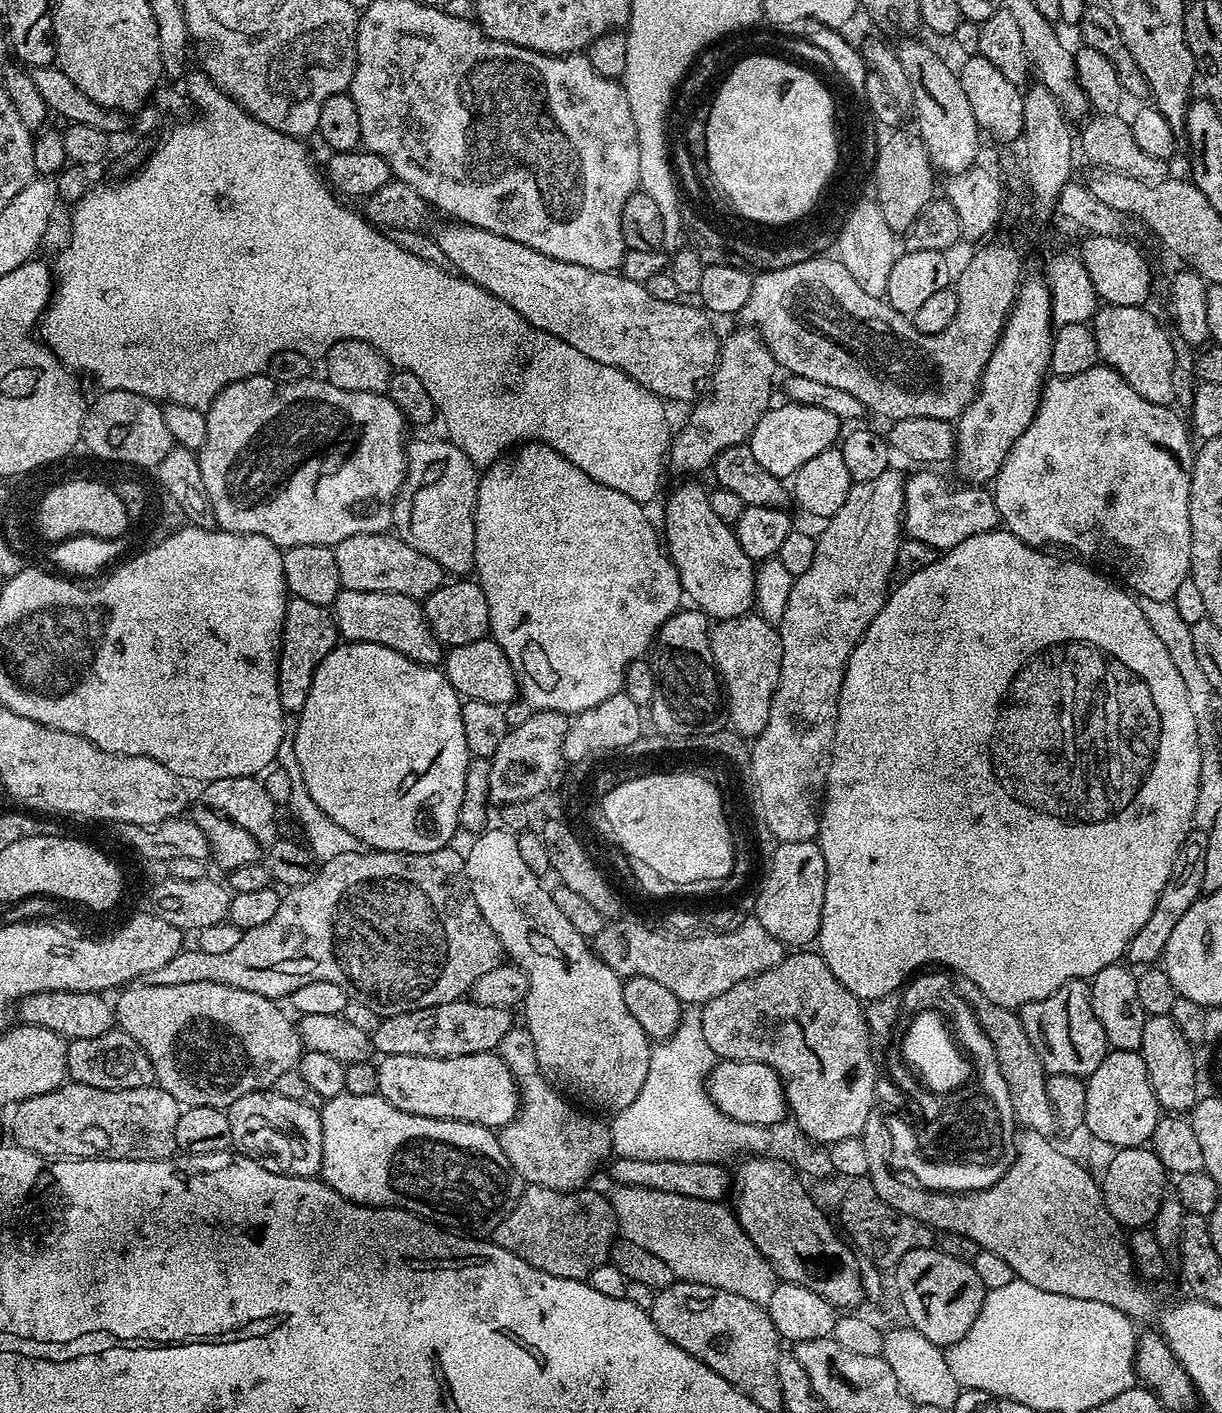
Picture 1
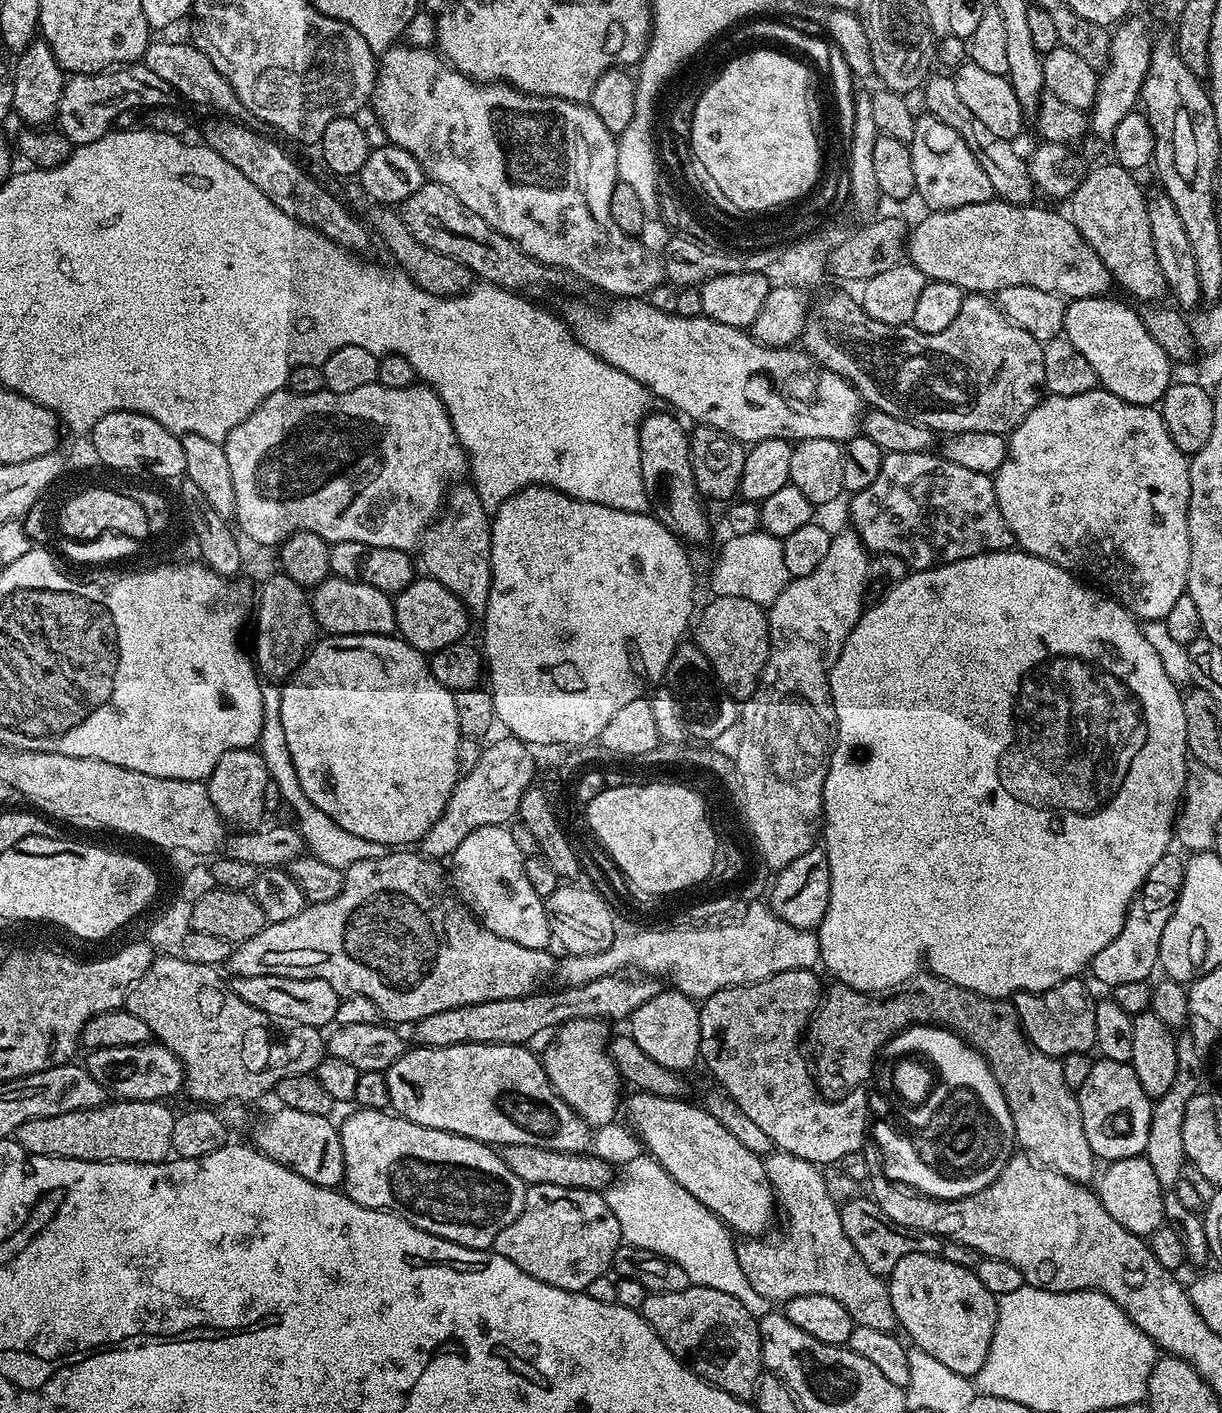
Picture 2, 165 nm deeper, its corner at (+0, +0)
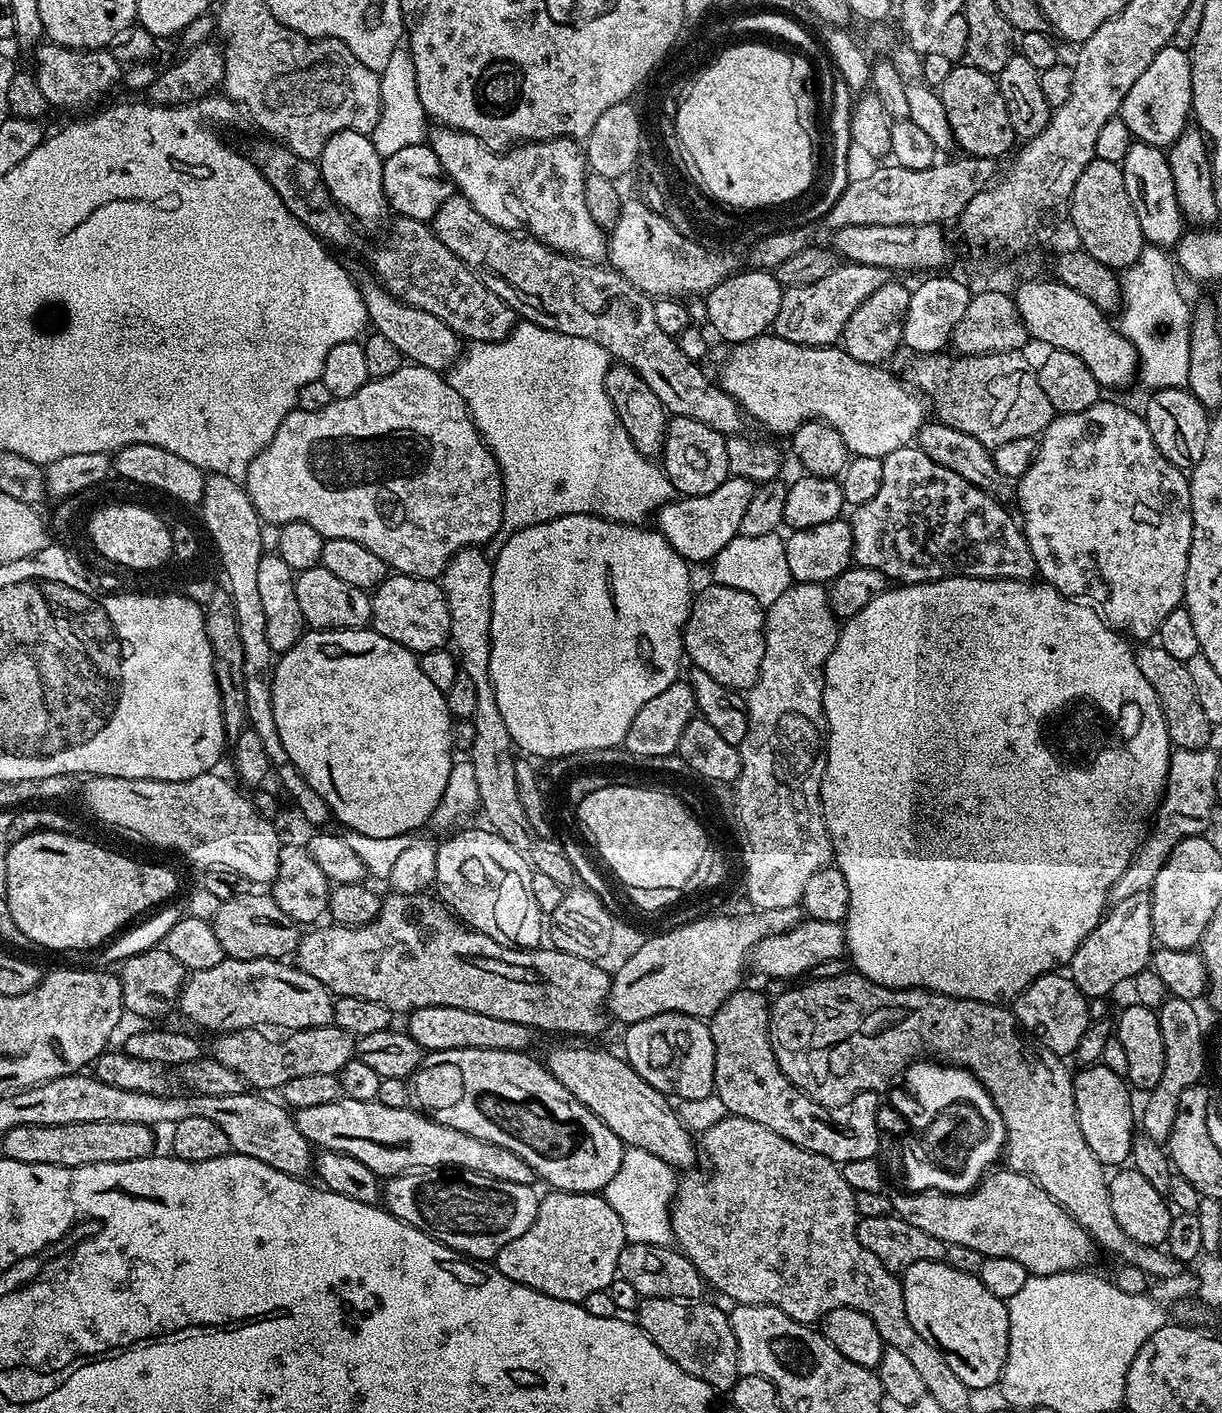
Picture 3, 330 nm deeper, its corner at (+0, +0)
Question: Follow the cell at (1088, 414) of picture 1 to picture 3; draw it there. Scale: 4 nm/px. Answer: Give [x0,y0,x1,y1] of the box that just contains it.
[1014,398,1192,642]

